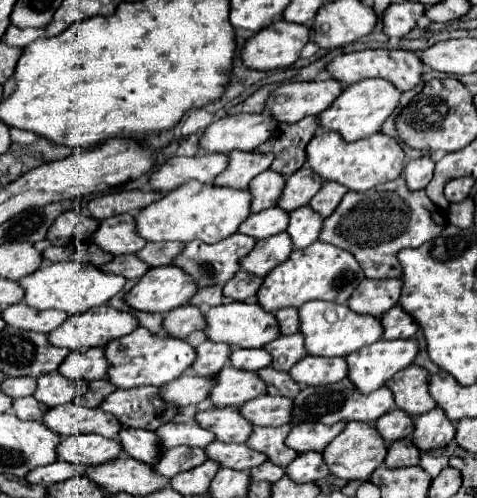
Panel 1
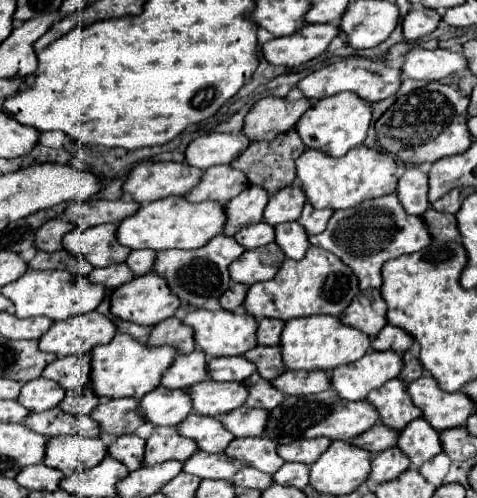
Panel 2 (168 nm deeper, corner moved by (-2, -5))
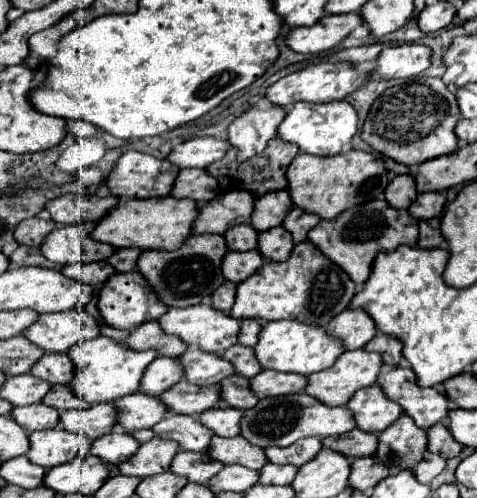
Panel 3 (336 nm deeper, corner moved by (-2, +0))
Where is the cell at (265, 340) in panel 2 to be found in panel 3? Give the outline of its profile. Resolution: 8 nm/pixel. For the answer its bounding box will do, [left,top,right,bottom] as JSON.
[239,319,263,347]

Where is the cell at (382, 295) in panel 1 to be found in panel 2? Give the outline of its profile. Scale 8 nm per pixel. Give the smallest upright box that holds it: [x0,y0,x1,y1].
[341,290,387,338]

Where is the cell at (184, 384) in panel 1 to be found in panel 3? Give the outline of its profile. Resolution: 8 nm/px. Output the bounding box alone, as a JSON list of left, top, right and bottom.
[115,393,167,433]

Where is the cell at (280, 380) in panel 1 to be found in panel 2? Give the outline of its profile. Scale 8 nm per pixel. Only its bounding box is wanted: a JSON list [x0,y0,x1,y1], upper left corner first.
[243,374,283,410]

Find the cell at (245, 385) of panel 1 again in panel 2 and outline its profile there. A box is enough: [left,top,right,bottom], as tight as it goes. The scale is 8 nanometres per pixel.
[187,380,247,418]

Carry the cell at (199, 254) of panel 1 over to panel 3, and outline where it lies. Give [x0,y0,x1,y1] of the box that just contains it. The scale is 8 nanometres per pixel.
[137,235,227,307]

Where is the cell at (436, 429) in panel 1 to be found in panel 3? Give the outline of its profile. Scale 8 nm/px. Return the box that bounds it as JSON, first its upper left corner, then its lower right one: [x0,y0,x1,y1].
[375,415,427,473]

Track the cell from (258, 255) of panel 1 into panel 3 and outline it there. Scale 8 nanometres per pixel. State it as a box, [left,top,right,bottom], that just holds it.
[223,249,263,283]

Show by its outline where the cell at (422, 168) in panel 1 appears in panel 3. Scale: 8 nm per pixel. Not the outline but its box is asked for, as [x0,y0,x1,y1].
[385,175,417,209]

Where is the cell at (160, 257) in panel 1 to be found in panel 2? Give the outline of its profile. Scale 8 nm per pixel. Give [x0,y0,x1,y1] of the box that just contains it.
[127,250,157,276]

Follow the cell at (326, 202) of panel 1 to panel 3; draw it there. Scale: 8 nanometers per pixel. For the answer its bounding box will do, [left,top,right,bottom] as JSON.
[283,207,321,243]

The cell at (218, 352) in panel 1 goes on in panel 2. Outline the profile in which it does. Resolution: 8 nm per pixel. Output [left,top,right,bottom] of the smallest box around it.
[161,350,207,388]

